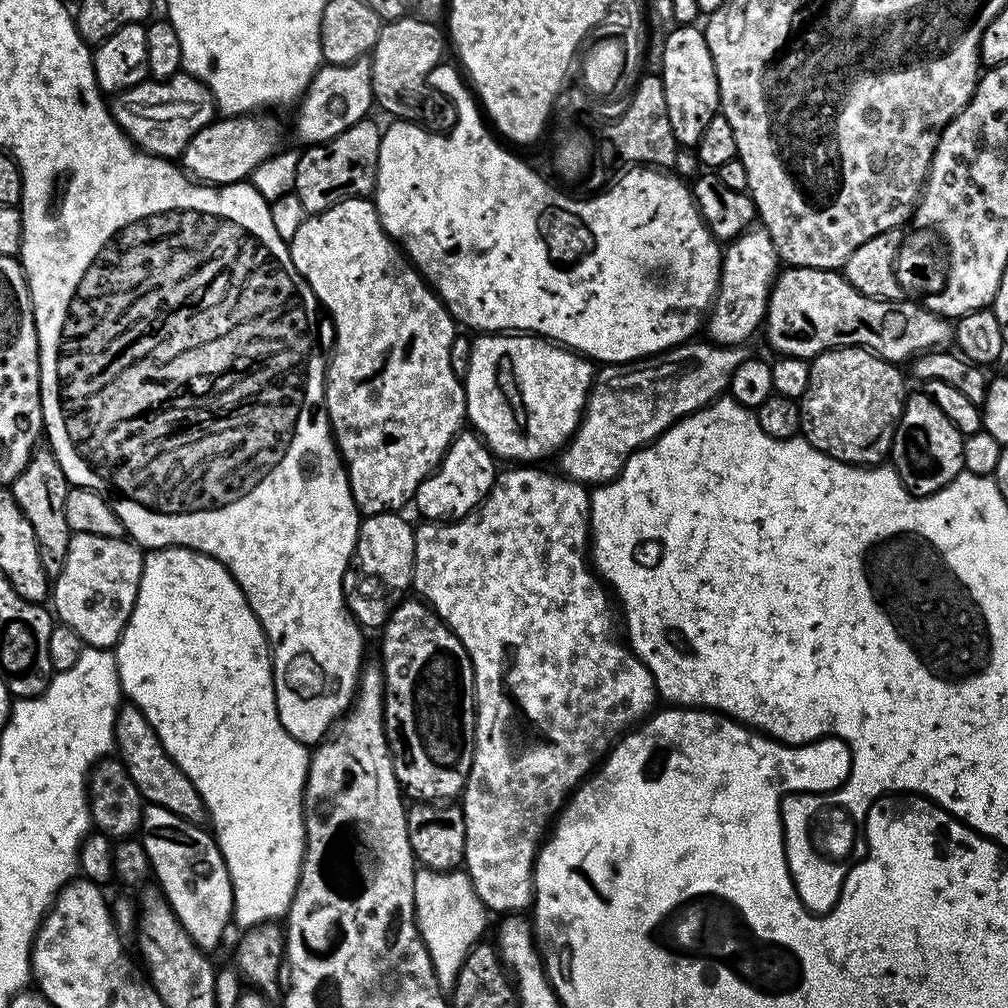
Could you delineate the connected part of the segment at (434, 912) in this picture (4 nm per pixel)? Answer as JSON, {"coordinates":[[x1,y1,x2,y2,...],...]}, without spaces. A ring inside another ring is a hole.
{"coordinates":[[417,867,414,878,414,914,416,930,430,954,434,974,441,989,451,990,462,970,462,962,474,945,481,943,490,913,478,898,467,871,435,872,433,868]]}

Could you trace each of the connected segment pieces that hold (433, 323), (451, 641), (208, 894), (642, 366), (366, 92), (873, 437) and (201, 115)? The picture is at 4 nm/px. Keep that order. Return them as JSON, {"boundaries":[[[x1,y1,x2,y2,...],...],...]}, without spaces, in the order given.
{"boundaries":[[[355,196,346,198,321,212,313,212,303,217,305,220,293,230,288,240,290,258,302,274,302,278,315,294,319,307,325,308,332,315,332,328,336,331,336,345,330,348,326,360,328,373,324,376,324,409,328,411,328,422,332,425,332,434,340,459,348,470,350,490,357,508,361,513,373,516,379,512,395,512,403,509,403,504,415,497,418,486,440,465,440,459,446,454,450,442,462,431,466,424,468,404,464,400,464,386,461,377,450,370,450,346,458,334,458,324,443,300,430,287,427,280,418,271,415,264,408,259,399,244,388,235,382,226,380,215,371,199]],[[411,599,389,611,382,629,384,733,401,789,416,802,448,802,463,793,474,762,474,666,444,619,423,600]],[[145,803,138,840,143,844,148,856,151,864,150,872,155,883,159,885,160,891,168,900,169,907,180,921,186,934,201,950,218,947,224,931,227,930,228,924,230,928,232,920,232,883,226,862,222,858,220,848,211,831,205,830,199,824,192,824,190,821,184,820,178,814,171,813,162,806]],[[696,343,679,344,639,362,601,367,595,373,584,417,559,453,559,471,585,486,607,484,620,475,624,464,639,448,652,443,684,416,725,395,734,370,746,358,745,349]],[[367,59,353,64,324,64,312,76,308,89,298,101,296,132,305,140,305,145,323,144,365,119,373,108,372,66]],[[837,348,822,353,809,363,810,382,798,403,800,406,800,432,822,454,835,460,847,460,850,464,876,466,889,455,892,435,904,409,906,391,904,380,896,376,891,363,881,360,875,352,866,348]],[[177,74,169,80,149,78,125,92,117,92,111,97,110,111,116,125,136,147,151,156,165,158,179,157,190,138,214,119,214,105,208,87,187,74]]]}

